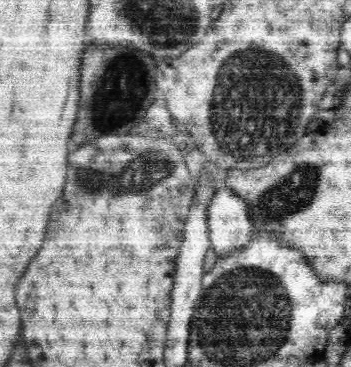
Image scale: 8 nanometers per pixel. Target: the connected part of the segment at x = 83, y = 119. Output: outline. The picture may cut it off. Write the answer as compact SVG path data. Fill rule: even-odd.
M87 43L82 55L80 69L79 109L75 125L70 137L71 147L87 143L88 140L103 135L103 131L115 131L115 135L123 135L123 131L134 131L135 126L145 119L147 108L159 95L156 87L157 62L149 53L141 52L126 45L100 45Z

